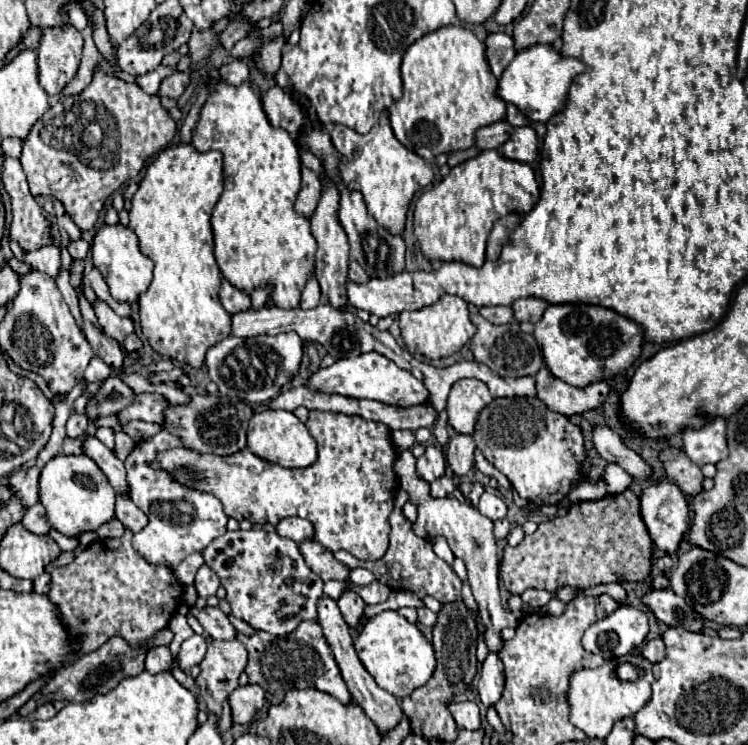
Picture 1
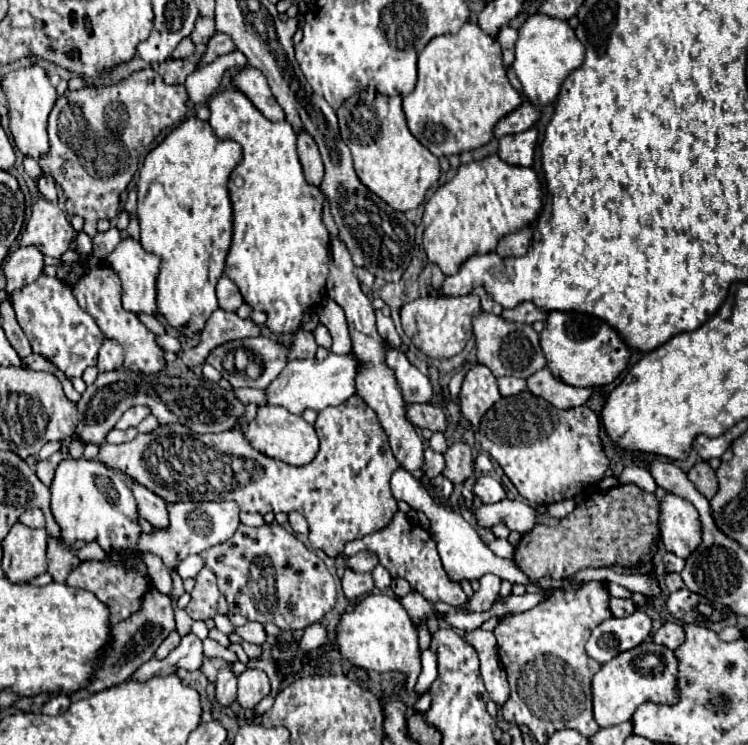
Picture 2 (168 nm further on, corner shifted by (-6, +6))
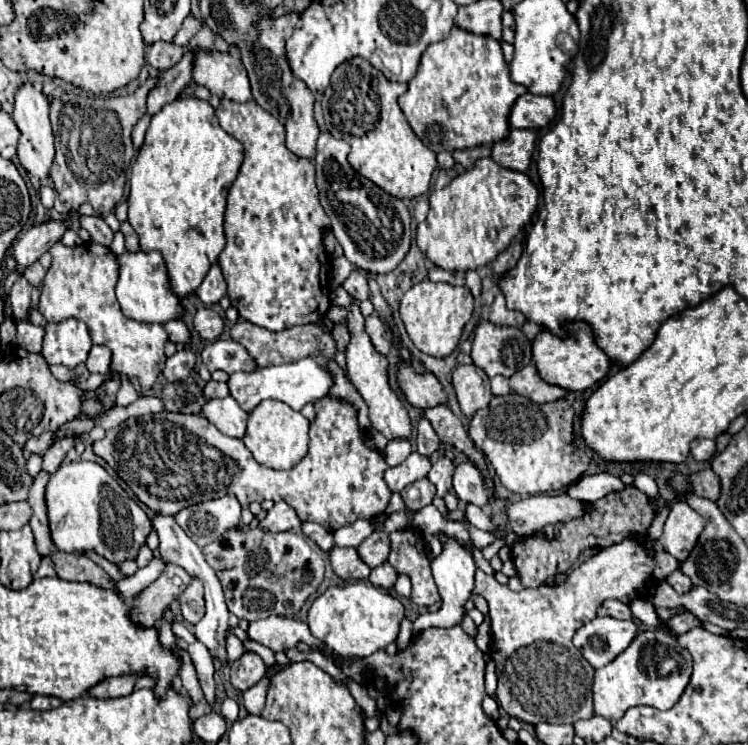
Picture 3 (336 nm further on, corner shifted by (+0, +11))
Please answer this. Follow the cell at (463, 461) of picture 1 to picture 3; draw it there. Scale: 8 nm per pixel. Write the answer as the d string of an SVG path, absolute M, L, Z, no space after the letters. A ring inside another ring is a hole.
M440 455L440 459L432 465L432 469L428 473L428 479L430 479L430 483L436 485L438 497L444 497L452 489L452 485L450 485L452 471L454 471L454 463L446 455Z

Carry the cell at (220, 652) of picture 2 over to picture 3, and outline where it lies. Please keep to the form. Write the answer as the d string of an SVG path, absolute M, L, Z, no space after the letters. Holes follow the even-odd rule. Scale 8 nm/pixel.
M267 674L254 687L250 687L244 693L244 707L252 715L260 715L264 709L264 699L266 699L266 689L270 683L270 677Z

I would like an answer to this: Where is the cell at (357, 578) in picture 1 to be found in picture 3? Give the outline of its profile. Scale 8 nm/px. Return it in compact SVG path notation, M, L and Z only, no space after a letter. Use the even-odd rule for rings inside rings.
M384 563L380 567L374 567L372 573L370 573L372 585L382 587L382 589L392 589L394 583L396 583L396 577L398 577L398 573L394 571L394 567L390 563Z

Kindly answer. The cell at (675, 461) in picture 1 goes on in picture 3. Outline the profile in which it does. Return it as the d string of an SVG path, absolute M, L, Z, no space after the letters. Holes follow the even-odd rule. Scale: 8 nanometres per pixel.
M704 469L700 473L692 473L690 481L694 485L694 493L698 497L718 501L720 497L720 477L712 469Z

